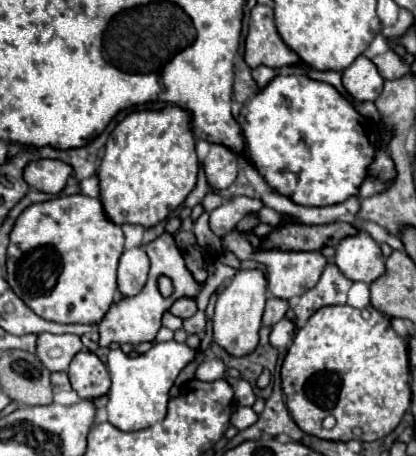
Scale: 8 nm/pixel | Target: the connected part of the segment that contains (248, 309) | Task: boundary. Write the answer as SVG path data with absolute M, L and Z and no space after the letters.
M246 268L246 270L238 270L232 282L218 296L216 312L212 318L214 340L232 356L246 356L254 352L254 348L258 346L258 330L262 326L266 292L268 292L266 272L260 268Z

